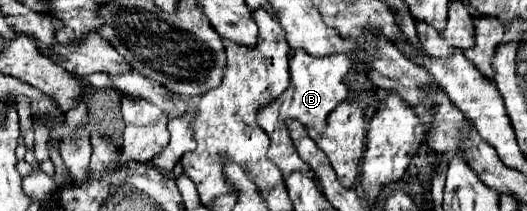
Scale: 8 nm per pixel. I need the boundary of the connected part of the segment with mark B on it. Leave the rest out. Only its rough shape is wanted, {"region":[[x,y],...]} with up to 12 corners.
{"region":[[344,53],[290,55],[290,85],[260,107],[268,157],[284,175],[310,171],[286,119],[322,131],[348,97]]}

